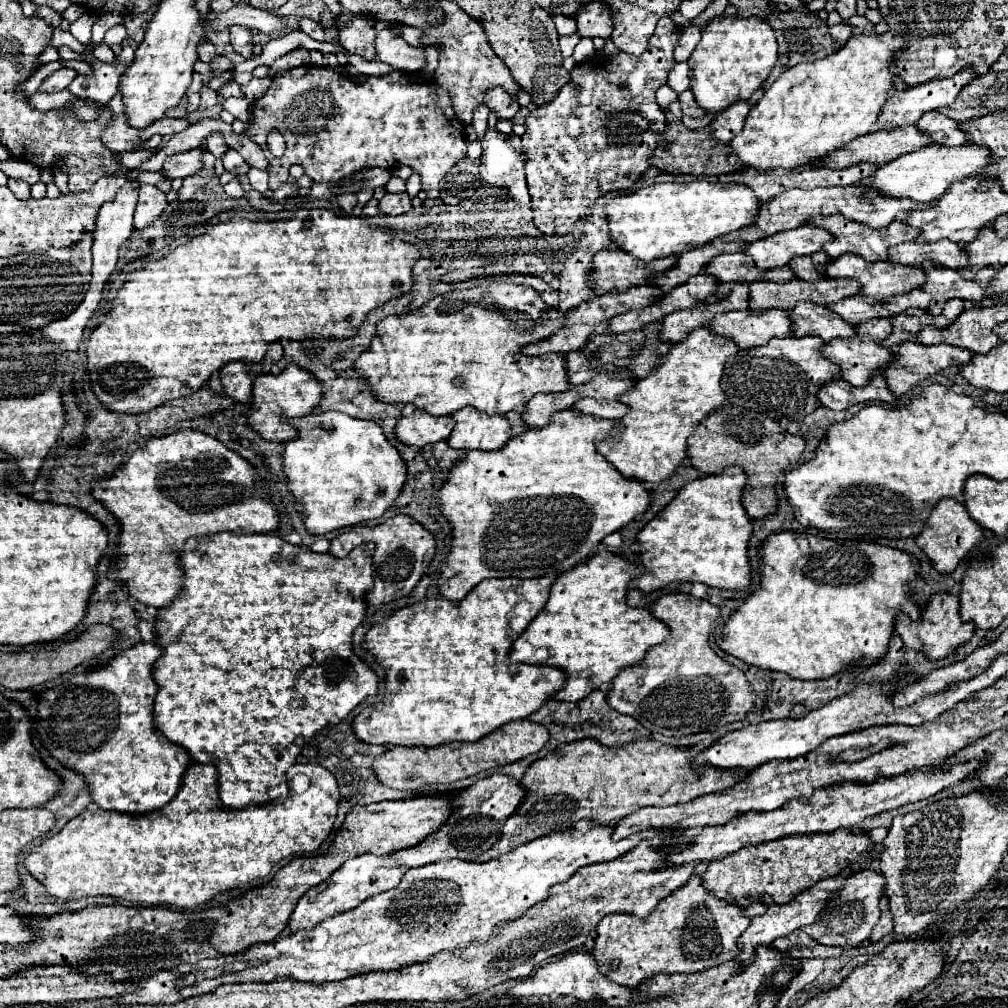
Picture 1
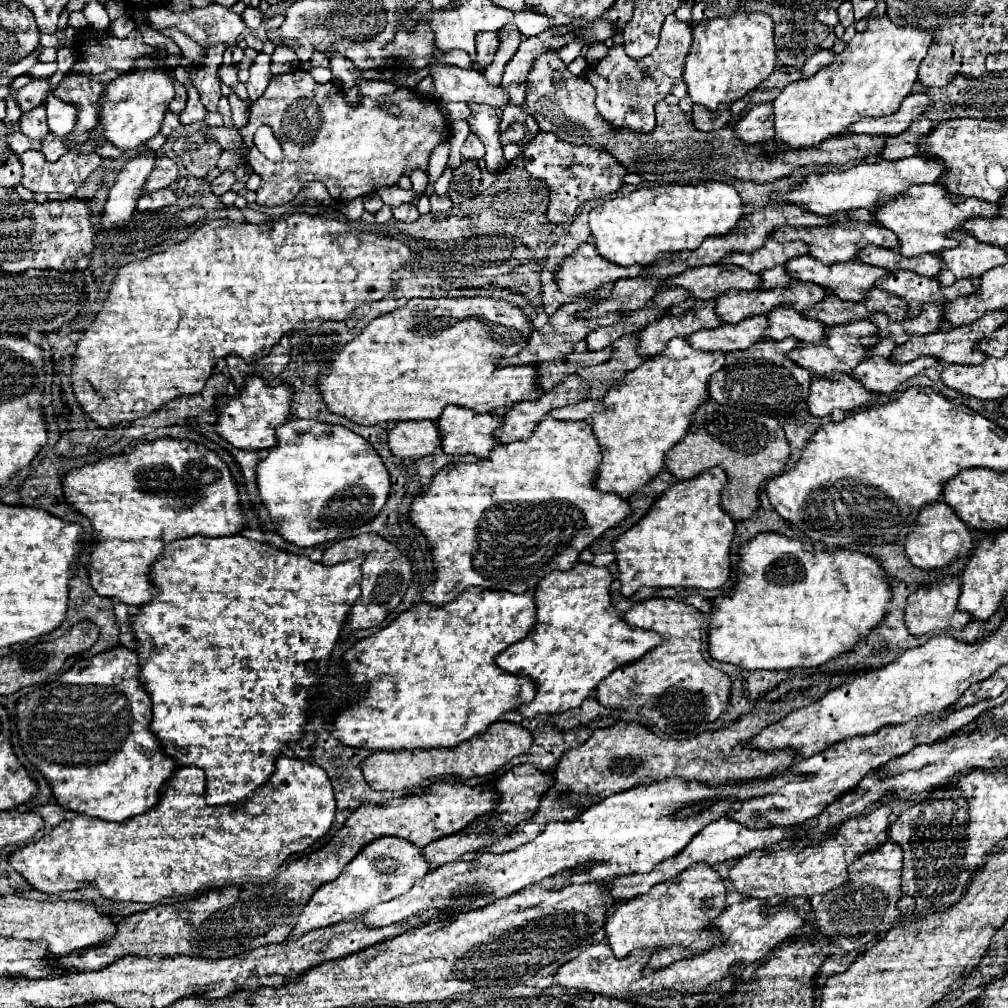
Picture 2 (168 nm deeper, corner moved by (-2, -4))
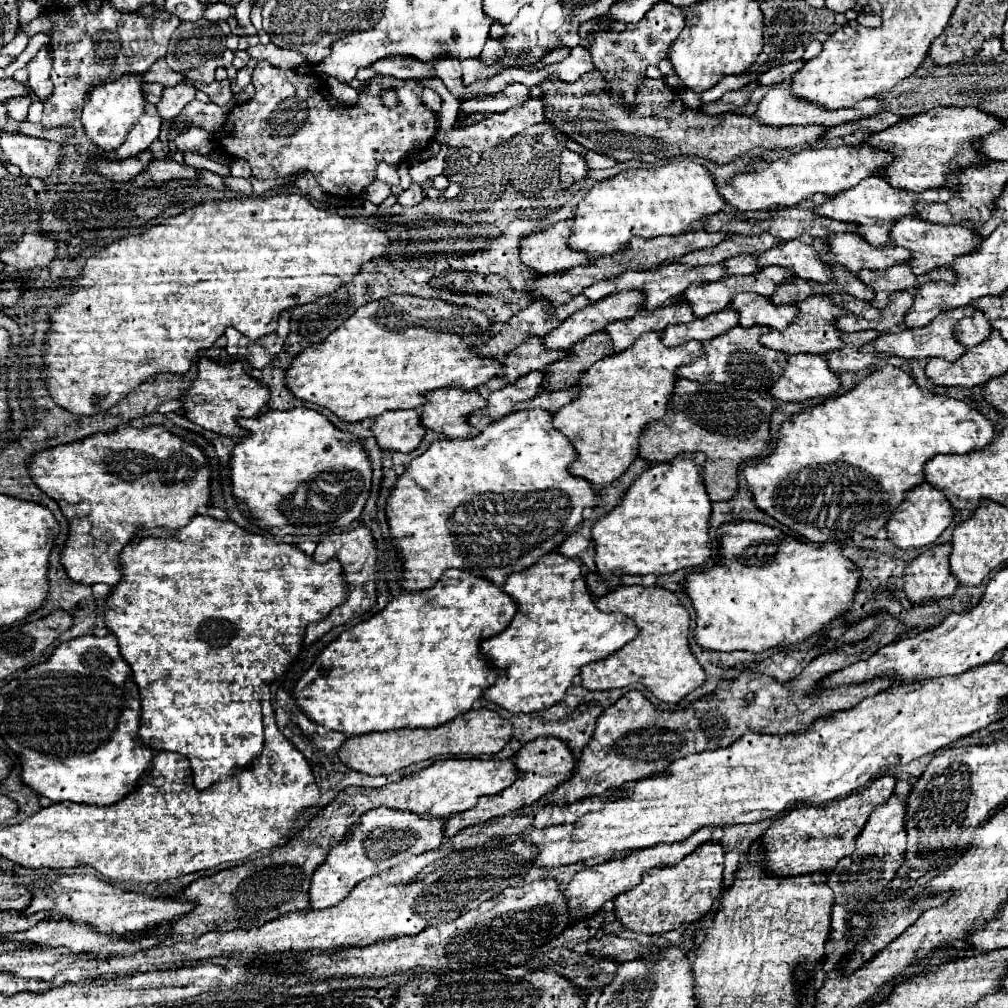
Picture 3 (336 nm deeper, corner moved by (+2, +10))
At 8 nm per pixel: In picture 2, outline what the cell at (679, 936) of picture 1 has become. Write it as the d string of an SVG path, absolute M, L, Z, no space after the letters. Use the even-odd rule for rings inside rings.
M694 864L680 872L676 880L656 884L648 894L636 896L616 908L606 924L608 946L616 958L626 958L636 948L654 948L644 972L660 970L680 958L718 946L722 936L712 920L726 910L726 886L724 880L706 864Z

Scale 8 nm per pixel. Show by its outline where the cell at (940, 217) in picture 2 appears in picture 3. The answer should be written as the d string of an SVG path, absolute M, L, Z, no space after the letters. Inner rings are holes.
M868 176L864 178L864 182L860 182L858 186L840 192L838 196L830 198L828 202L820 204L814 208L816 216L826 216L832 220L840 220L840 222L848 222L848 224L856 224L858 226L858 234L870 242L872 246L890 246L890 226L902 218L902 216L912 216L914 214L914 206L918 202L946 202L950 198L950 190L948 188L936 188L936 190L926 190L926 192L912 192L910 190L896 190L892 188L884 178L880 176Z

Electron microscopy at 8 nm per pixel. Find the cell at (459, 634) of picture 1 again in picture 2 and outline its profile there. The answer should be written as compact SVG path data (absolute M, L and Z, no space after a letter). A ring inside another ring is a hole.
M472 586L470 590L464 590L462 596L458 596L454 602L444 604L444 606L432 606L432 604L416 604L410 610L402 612L396 620L390 622L390 626L378 630L376 634L356 642L346 654L344 660L350 664L350 685L367 686L369 689L364 689L365 694L362 700L358 700L358 704L342 710L336 714L334 724L328 726L328 730L332 732L334 738L342 740L348 746L354 748L366 748L366 750L416 750L416 748L448 748L448 746L458 746L466 740L470 740L472 736L480 736L486 732L486 728L494 722L498 722L508 710L516 710L522 704L532 702L534 694L536 694L536 682L528 676L518 676L518 674L508 674L504 672L500 666L494 664L494 656L500 654L502 650L506 650L510 644L524 639L530 630L536 624L536 602L534 602L534 592L528 590L524 594L514 594L508 590L482 590L480 586Z

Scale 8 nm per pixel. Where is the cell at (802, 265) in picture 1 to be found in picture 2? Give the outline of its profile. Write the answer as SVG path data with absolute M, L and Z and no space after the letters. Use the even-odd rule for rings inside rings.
M774 266L770 270L764 270L760 272L762 278L764 278L764 288L778 288L778 286L786 286L790 284L794 278L792 274L788 274L786 266Z

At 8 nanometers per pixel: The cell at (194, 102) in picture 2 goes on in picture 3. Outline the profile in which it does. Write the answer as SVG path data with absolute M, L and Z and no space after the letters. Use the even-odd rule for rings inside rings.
M186 82L176 84L176 86L172 86L172 88L164 88L162 98L160 98L160 102L156 104L158 114L160 114L162 118L176 118L176 116L184 110L184 106L194 100L194 94L196 94L194 86L190 86L190 84L186 84Z

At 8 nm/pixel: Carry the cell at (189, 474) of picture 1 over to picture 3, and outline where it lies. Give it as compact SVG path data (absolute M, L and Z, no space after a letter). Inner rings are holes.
M126 426L122 430L114 430L114 432L96 432L80 442L70 442L70 444L60 444L56 448L48 448L48 450L42 450L42 452L36 452L28 464L28 470L30 470L30 478L32 482L44 492L48 494L52 500L58 502L62 514L66 516L68 524L70 524L70 532L68 532L68 538L64 542L64 548L62 548L62 556L60 556L60 562L68 574L68 578L72 578L74 582L80 582L80 584L108 584L108 586L116 586L120 582L120 570L116 566L116 560L118 560L118 554L122 552L122 548L130 542L130 538L134 534L138 534L142 528L158 528L158 526L164 526L164 528L180 528L184 526L184 522L190 522L190 518L196 514L196 508L198 506L208 506L210 504L210 464L208 464L208 458L202 454L200 448L196 448L192 442L168 432L164 426L148 426L148 428L132 428L132 426Z

